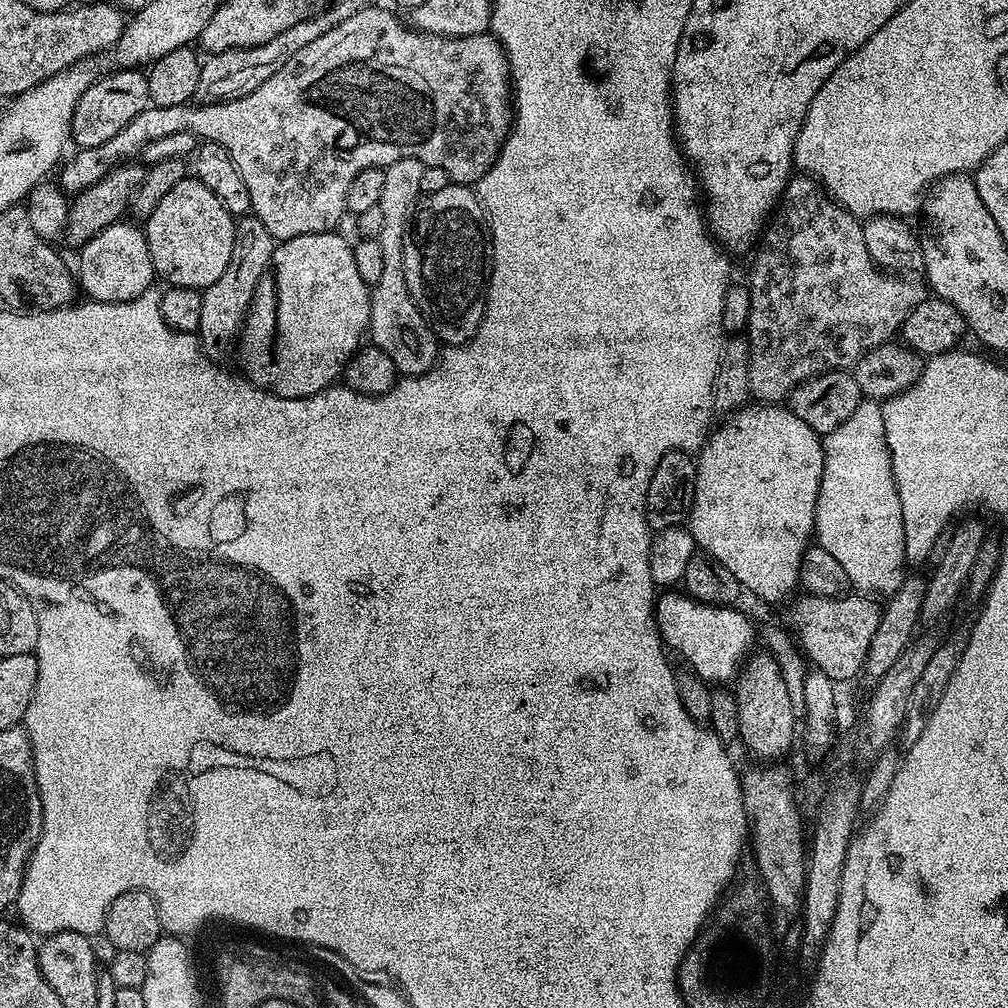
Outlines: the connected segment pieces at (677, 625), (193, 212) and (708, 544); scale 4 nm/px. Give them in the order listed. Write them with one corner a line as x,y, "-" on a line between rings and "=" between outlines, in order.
668,590
656,597
656,628
665,645
673,653
676,651
701,680
712,686
724,686
727,680
728,683
735,681
753,651
752,639
756,636
747,614
738,609
736,606
703,604
683,591
=
186,178
178,182
174,190
169,190
163,196
162,202
158,202
158,206
154,206
143,229
144,237
148,240
153,273
159,279
161,276
165,285
203,290
218,282
218,278
226,270
226,265
230,263
230,250
234,250
236,237
236,220
228,213
226,206
222,206
222,202
218,202
218,198
214,198
214,194
210,194
210,190
202,186
200,180
=
750,404
737,411
726,423
724,423
712,437
703,441
702,447
695,457
696,485
694,486
694,502
687,513
686,527
696,540
696,547
701,553
707,553
726,566
734,578
740,583
745,593
753,592
760,600
768,604
776,604
788,596
792,587
796,588
800,583
800,563
803,560
804,551
811,543
816,522
816,506
818,490
821,486
822,470
824,469
824,446
821,435
810,429
806,422
785,405
779,404

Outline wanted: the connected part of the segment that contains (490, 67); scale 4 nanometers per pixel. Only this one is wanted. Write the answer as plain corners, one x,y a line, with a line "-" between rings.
366,6
362,10
358,10
358,14
350,14
350,18
346,18
346,22
338,22
338,26
326,30
326,34
322,34
322,38
314,38
314,42
310,42
310,46
298,50
298,54
294,54
294,58
290,58
278,71
270,74
270,78
266,78
266,82
262,82
262,86
258,86
258,90
250,90
250,94
246,94
242,98
222,100
218,104
189,102
182,106
158,106
157,108
149,106
144,108
142,114
138,114
138,118
133,118
127,126
122,126
122,130
118,130
118,134
114,134
114,138
110,138
110,142
102,142
102,146
90,146
73,151
73,156
69,155
59,169
59,172
61,171
60,177
58,177
60,187
68,194
86,190
91,184
101,180
110,170
119,168
121,164
139,157
148,143
152,143
158,138
164,138
168,134
189,131
190,134
199,137
201,141
216,140
222,146
226,146
226,154
230,154
230,158
234,158
234,166
238,166
238,174
242,174
242,182
246,182
246,190
250,190
251,215
257,216
262,222
262,226
266,226
266,230
270,230
273,240
279,242
298,238
302,234
333,231
337,227
336,223
339,222
340,215
345,215
344,203
346,202
346,190
350,190
350,182
354,182
354,178
358,178
358,174
362,174
362,170
367,168
385,169
388,165
398,162
398,158
418,158
426,166
438,166
438,170
446,170
449,181
465,186
475,185
476,181
482,178
482,174
486,174
486,170
496,160
497,154
500,153
500,146
508,137
508,130
512,127
514,119
514,104
510,99
510,73
504,47
491,34
454,38
453,36
435,36
429,32
420,32
405,21
404,25
395,16
397,13
392,12
387,12
384,8

